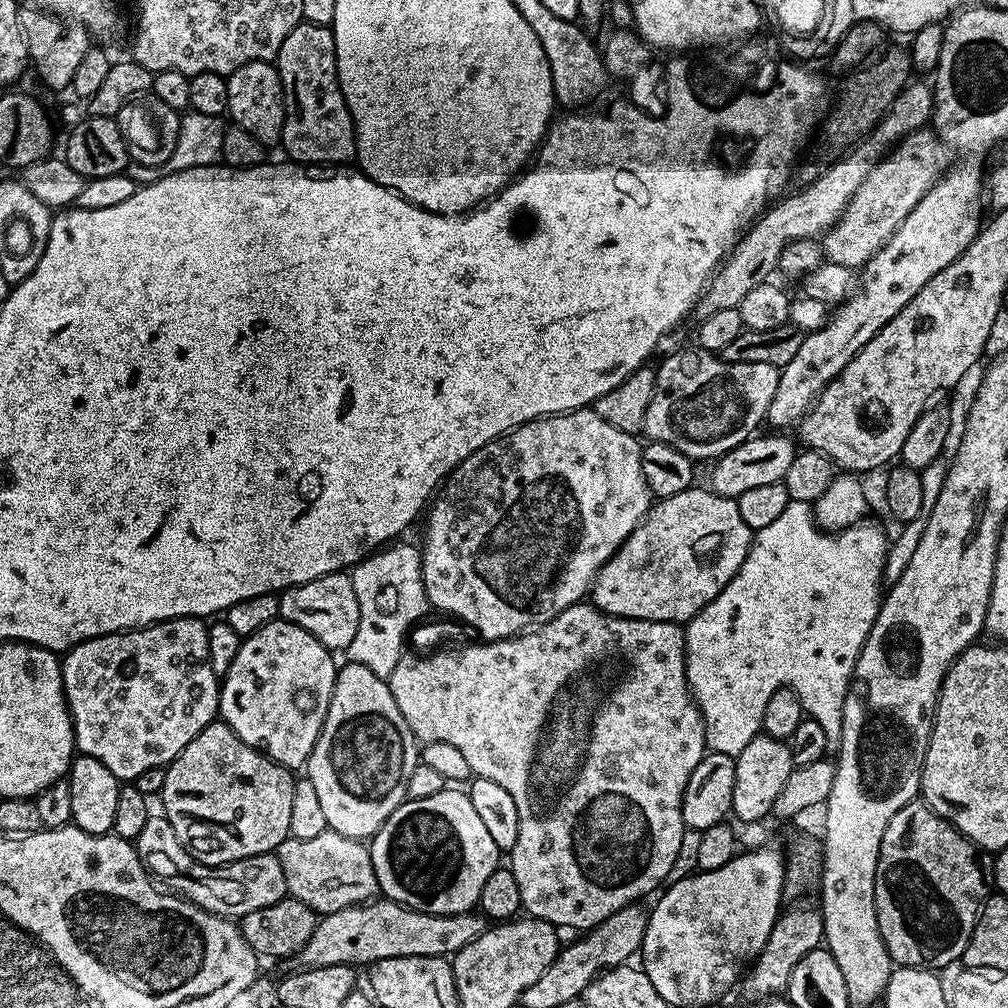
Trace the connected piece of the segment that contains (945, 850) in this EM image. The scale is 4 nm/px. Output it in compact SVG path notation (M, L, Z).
M923 802L902 806L886 834L882 834L882 846L876 871L876 917L886 950L897 965L906 968L941 970L963 957L966 946L974 934L976 920L986 899L984 872L980 869L978 849L957 828L936 816Z

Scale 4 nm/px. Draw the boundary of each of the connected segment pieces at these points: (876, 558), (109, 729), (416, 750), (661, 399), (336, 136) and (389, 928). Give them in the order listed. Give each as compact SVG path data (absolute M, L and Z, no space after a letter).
M789 500L786 510L782 510L775 522L770 522L770 526L762 526L752 537L752 545L746 554L746 562L730 578L730 582L718 595L702 609L697 616L687 621L684 628L684 653L686 654L686 678L688 688L692 691L692 699L700 708L700 713L704 719L704 742L708 752L717 752L727 756L738 757L755 736L762 732L762 714L766 710L766 702L770 702L770 696L779 688L792 688L794 694L800 699L805 713L811 719L826 730L829 749L839 749L842 738L842 710L846 702L848 687L852 684L852 675L856 669L856 663L860 657L862 646L874 626L874 618L878 618L878 610L882 599L882 587L880 579L884 576L884 563L888 560L888 540L884 537L884 532L876 524L861 522L851 524L848 528L839 530L825 530L816 523L814 508L812 504Z
M194 616L90 638L63 653L60 673L72 715L76 752L98 758L121 782L134 782L145 770L171 764L205 726L217 719L220 710L221 681L208 661L208 629L203 619Z
M344 662L336 669L336 681L334 682L334 694L330 698L330 706L328 713L324 719L322 730L316 739L314 750L308 756L306 765L306 778L310 782L314 782L314 790L318 794L318 798L322 805L322 810L326 814L326 822L331 831L342 834L351 840L361 842L367 841L375 836L376 832L386 822L386 818L390 818L390 814L394 814L394 810L398 810L398 806L409 799L408 783L414 774L414 770L420 765L420 749L414 730L410 730L410 726L406 722L406 718L402 718L402 710L398 710L398 702L394 702L394 694L390 690L387 679L385 677L374 674L374 670L366 670L366 666Z
M696 346L689 352L676 352L656 368L656 393L650 398L643 435L648 436L649 441L657 440L682 450L682 454L692 457L693 461L715 461L753 435L760 423L765 423L770 402L774 402L774 390L778 390L779 377L780 369L766 362L726 362L717 353Z
M302 22L282 42L282 50L275 58L276 69L284 87L284 134L282 148L295 163L305 166L344 166L356 158L356 125L342 98L336 73L336 47L331 27Z
M376 898L367 904L356 904L352 908L327 913L319 919L314 934L310 934L310 942L306 942L298 954L298 964L300 968L339 964L371 966L386 958L448 958L462 950L462 946L474 942L474 938L478 938L485 927L485 921L476 914L435 916L408 908L404 904L395 904L387 898Z

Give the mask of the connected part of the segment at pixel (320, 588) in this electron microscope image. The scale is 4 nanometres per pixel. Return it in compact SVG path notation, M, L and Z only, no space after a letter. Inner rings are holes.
M331 572L322 578L314 578L305 584L296 584L279 593L279 619L288 620L306 630L318 642L330 650L346 650L354 642L358 630L358 594L354 594L351 575L344 572Z

